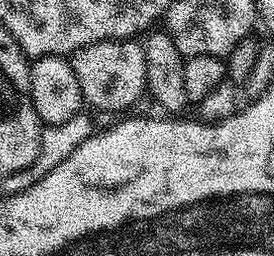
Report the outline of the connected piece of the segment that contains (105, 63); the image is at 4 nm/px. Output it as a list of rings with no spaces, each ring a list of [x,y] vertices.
[[[136,39],[100,40],[75,50],[68,59],[75,70],[75,78],[79,78],[82,101],[90,109],[98,108],[101,112],[125,114],[130,111],[128,108],[140,96],[146,95],[147,62],[145,61],[145,50]]]

